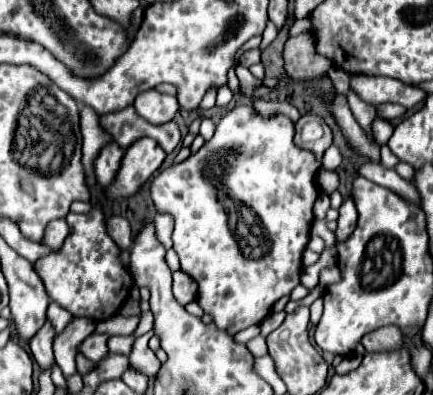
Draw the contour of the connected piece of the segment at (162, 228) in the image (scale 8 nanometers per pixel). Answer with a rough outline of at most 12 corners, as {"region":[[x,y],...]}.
{"region":[[158,213],[156,237],[165,249],[172,248],[173,218]]}

